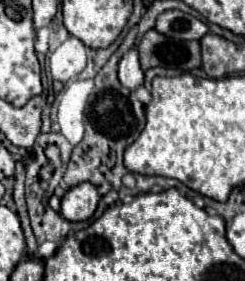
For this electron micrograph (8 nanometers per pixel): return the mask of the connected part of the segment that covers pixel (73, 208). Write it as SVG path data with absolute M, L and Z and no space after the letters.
M80 183L70 187L60 199L60 215L66 221L88 221L94 215L98 201L100 195L96 187L92 183Z

